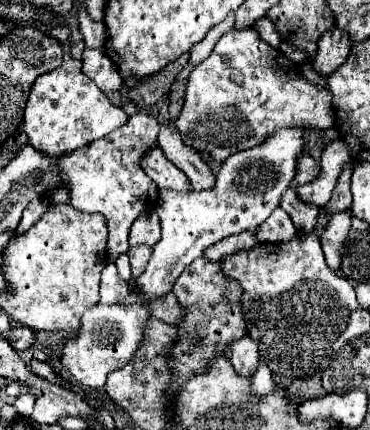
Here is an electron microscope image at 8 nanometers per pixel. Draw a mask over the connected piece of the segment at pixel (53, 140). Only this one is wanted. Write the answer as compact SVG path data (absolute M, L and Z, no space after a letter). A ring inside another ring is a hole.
M55 25L47 31L49 37L57 39L61 47L65 47L63 65L59 69L49 71L47 75L41 75L33 85L27 99L27 107L23 113L23 129L27 133L29 143L49 155L49 157L61 157L65 153L73 153L79 147L89 145L91 141L111 133L113 129L121 127L127 119L125 111L117 105L113 105L107 95L81 71L81 61L73 59L69 53L69 35L71 29L67 25Z

